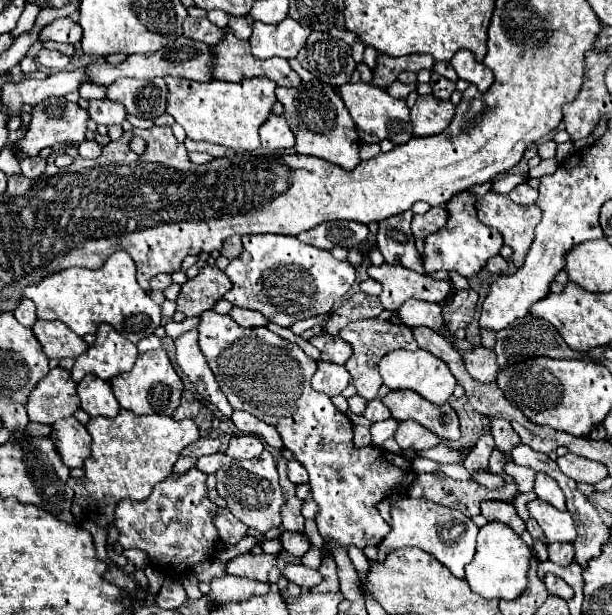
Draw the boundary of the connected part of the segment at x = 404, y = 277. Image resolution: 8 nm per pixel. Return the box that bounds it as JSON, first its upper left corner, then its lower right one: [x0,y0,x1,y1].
[367,263,451,311]

